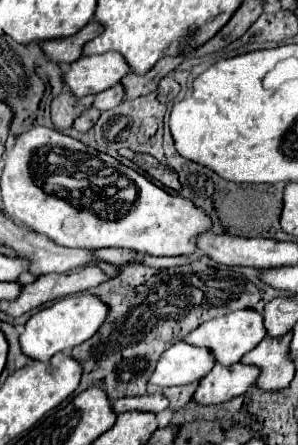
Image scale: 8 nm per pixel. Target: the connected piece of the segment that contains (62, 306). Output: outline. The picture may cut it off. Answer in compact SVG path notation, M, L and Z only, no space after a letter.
M80 292L56 300L52 306L32 314L32 318L24 324L20 332L22 352L32 360L48 362L56 352L70 352L74 346L92 338L92 334L96 334L98 328L102 326L102 320L106 320L106 314L108 314L106 302L102 302L102 298L90 292Z

